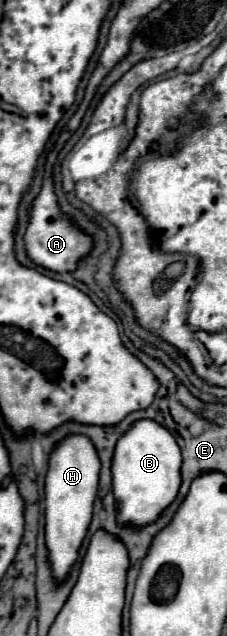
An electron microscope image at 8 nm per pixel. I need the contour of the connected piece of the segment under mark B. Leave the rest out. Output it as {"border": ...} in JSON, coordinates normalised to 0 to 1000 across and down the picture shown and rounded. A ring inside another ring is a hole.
{"border":[[[670,659],[599,662],[573,678],[511,697],[493,725],[493,772],[520,794],[520,829],[626,832],[678,822],[793,772],[793,731],[793,703],[749,678]]]}

